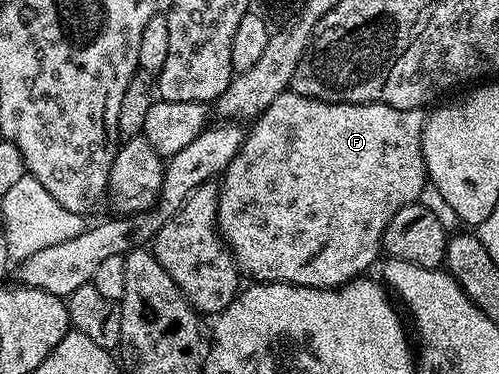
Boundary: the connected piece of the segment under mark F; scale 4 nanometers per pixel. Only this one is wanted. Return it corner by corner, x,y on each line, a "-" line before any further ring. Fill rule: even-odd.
284,90
261,115
248,127
243,144
231,160
231,164
220,175
217,196
217,228
233,258
237,261
238,271
257,282
292,282
294,286
331,290
352,282
364,275
373,261
376,263
383,254
385,229
387,224
404,206
412,206
418,201
421,189
427,186
425,161
421,155
421,137
425,127
426,115
421,110
396,110
378,102
324,102
318,98
308,98

